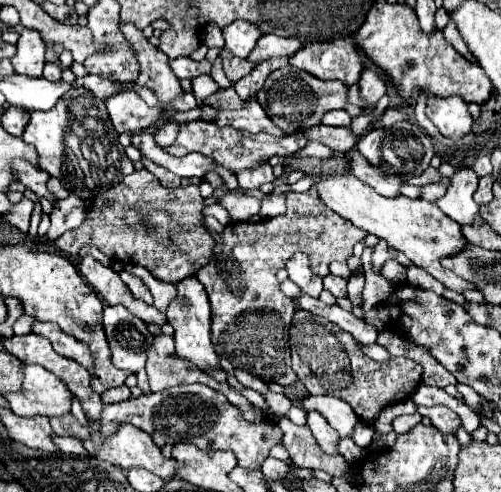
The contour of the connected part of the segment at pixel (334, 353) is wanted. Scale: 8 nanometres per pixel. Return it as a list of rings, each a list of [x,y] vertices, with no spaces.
[[[297,311],[293,315],[291,329],[289,329],[289,347],[291,347],[291,357],[293,357],[293,371],[297,373],[299,381],[305,385],[305,389],[311,395],[333,395],[333,397],[345,399],[353,407],[353,411],[357,413],[357,417],[361,421],[373,421],[373,419],[377,419],[381,409],[385,409],[387,405],[409,399],[411,393],[421,383],[423,369],[413,359],[409,359],[409,357],[391,357],[389,361],[377,363],[377,361],[373,361],[373,359],[369,359],[367,355],[361,353],[357,341],[349,333],[341,331],[331,321],[327,321],[323,317],[317,317],[313,313],[307,313],[307,311]]]

